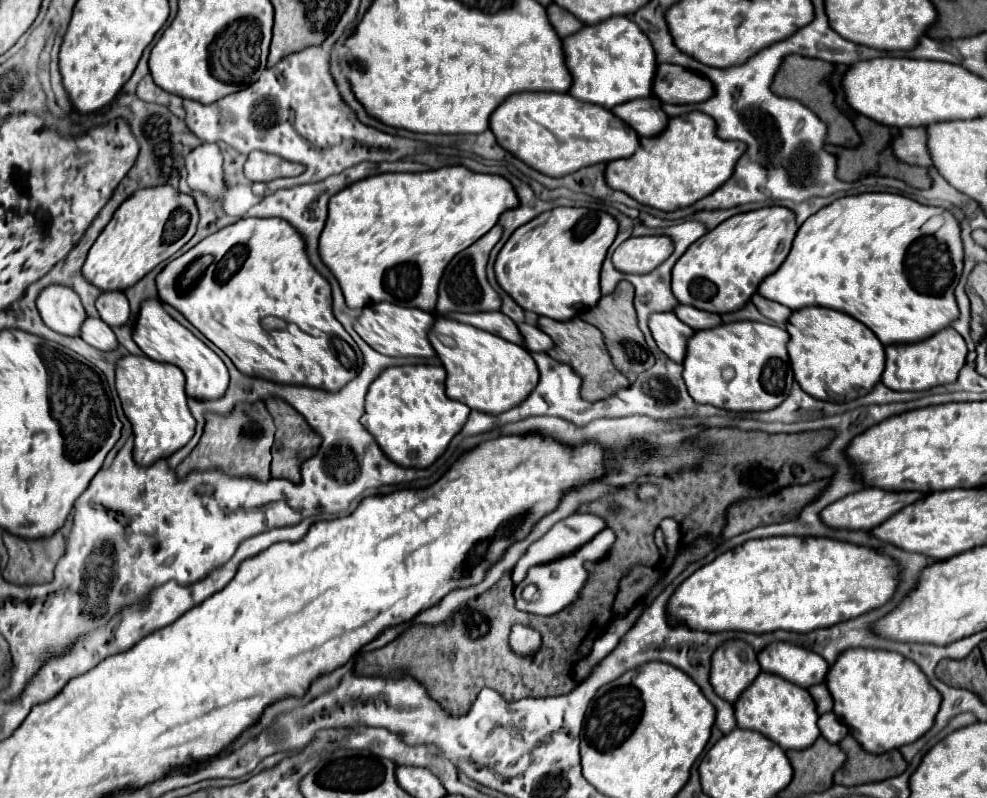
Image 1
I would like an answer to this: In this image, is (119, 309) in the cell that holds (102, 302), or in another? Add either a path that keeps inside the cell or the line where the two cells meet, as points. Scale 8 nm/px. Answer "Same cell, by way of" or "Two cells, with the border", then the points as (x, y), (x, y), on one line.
Same cell, by way of (112, 299)

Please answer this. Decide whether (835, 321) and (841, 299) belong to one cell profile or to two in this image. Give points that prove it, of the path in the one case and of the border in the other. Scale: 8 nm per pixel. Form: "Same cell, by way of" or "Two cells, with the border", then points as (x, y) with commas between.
Two cells, with the border (792, 311), (801, 310), (801, 308), (809, 306), (824, 306), (833, 310), (839, 310), (839, 312), (849, 314), (850, 317), (865, 324), (884, 346)

